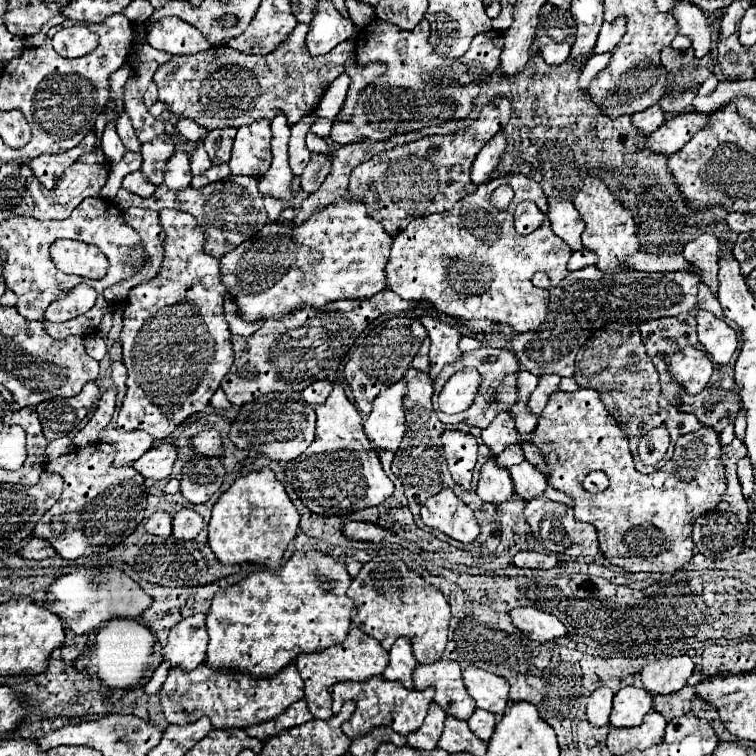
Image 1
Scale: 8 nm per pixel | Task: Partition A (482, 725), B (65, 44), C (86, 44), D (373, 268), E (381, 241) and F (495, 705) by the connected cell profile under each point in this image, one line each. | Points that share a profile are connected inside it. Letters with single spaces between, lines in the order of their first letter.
A
B C
D E
F

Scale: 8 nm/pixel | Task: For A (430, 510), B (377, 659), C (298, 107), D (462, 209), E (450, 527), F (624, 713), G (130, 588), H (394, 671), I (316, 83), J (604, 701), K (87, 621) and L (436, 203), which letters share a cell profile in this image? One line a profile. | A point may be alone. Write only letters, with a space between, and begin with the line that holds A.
A E
B
C I
D
F
G K
H
J
L

